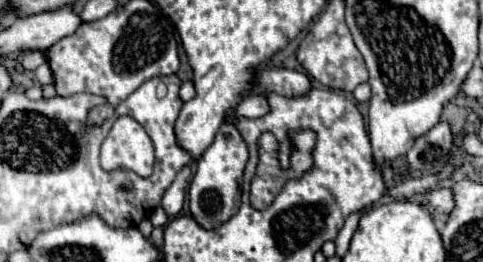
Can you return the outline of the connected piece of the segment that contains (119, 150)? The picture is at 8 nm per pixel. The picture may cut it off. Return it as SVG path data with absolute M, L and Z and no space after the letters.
M120 116L102 144L104 170L132 170L141 175L142 169L153 169L154 146L146 130L130 116Z

